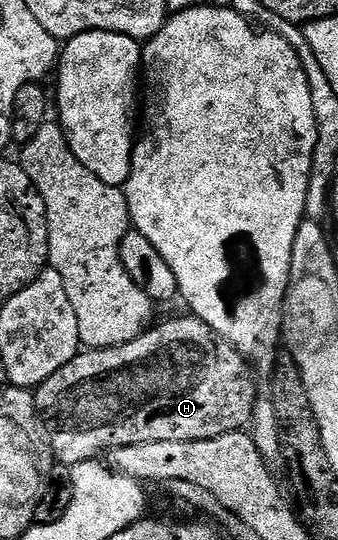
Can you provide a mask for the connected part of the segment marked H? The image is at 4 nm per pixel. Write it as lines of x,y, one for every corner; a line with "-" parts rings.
193,317
186,319
170,319
167,323
159,322
143,331
140,337
119,347
100,347
97,349
82,349
74,359
68,361
62,369
57,369
46,381
40,384
33,392
34,404
38,407
39,416
44,424
44,430
50,440
50,447
54,451
54,458
59,464
73,465
83,463
89,459
98,459
114,447
144,445
146,442
160,441
208,441
209,438
220,437
221,434
241,431
254,418
254,404
260,398
259,384
256,382
255,372
246,358
240,352
229,347
227,343
215,335
212,328
204,321

